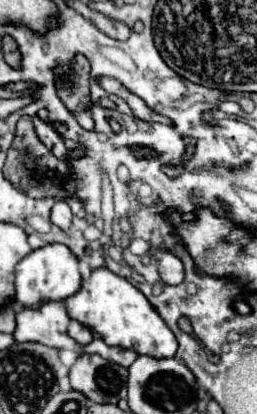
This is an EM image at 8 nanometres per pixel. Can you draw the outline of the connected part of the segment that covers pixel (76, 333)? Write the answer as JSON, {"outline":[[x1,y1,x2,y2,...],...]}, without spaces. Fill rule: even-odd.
{"outline":[[70,321,70,325,68,325,68,335,70,335,72,339,76,339,76,343,80,343,82,347,88,345,88,343,92,343,92,339,94,339,94,335,90,333,90,329,84,327,84,325,80,325,78,321]]}

